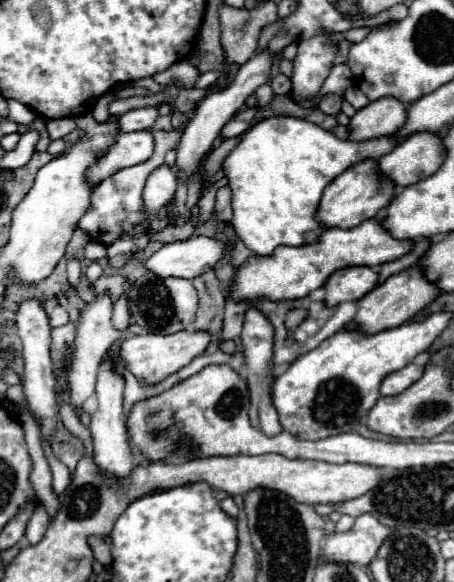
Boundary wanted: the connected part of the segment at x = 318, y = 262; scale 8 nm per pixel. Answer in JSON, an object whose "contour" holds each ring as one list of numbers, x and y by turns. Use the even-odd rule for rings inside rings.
{"contour":[[366,219,364,223,352,227,352,229,340,229,332,227,326,229,316,243,300,245,300,247,278,247,274,255,270,257,252,257,248,259,240,271,234,277,232,287,232,299,258,299,266,297,272,301,282,299,302,299,310,291,322,287,328,277,344,267,352,265,368,265,376,267,388,261,394,261,406,253,410,253,414,247,414,241,410,239,394,239,382,225,380,219]]}

